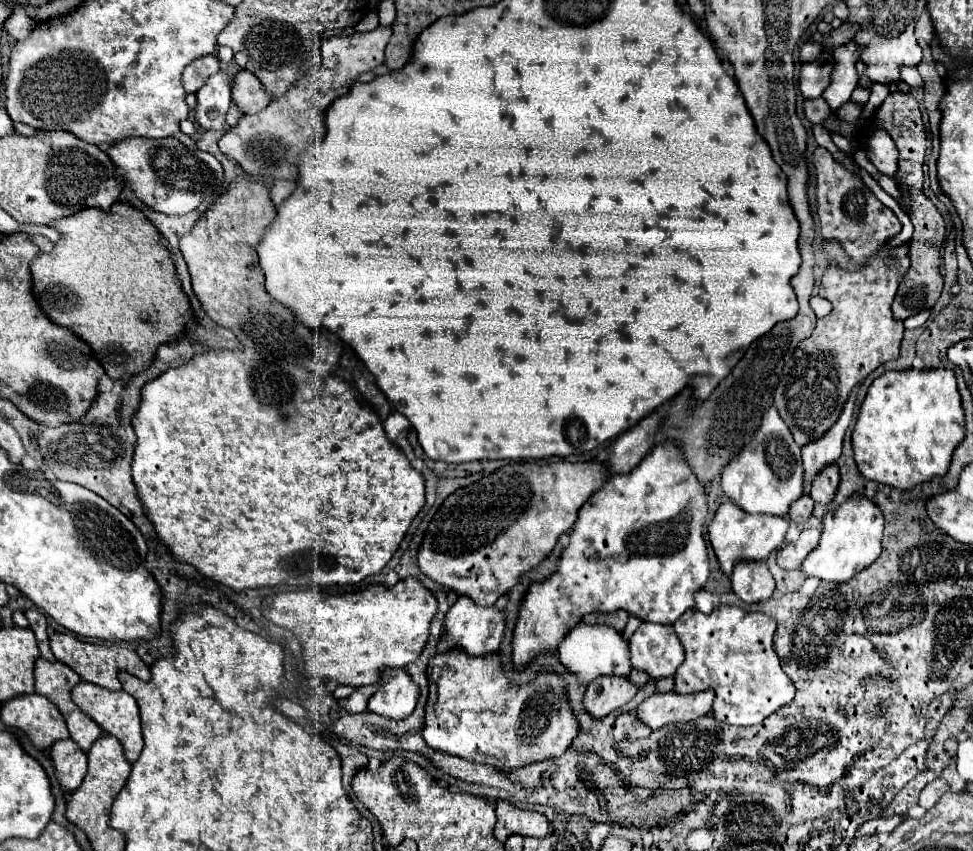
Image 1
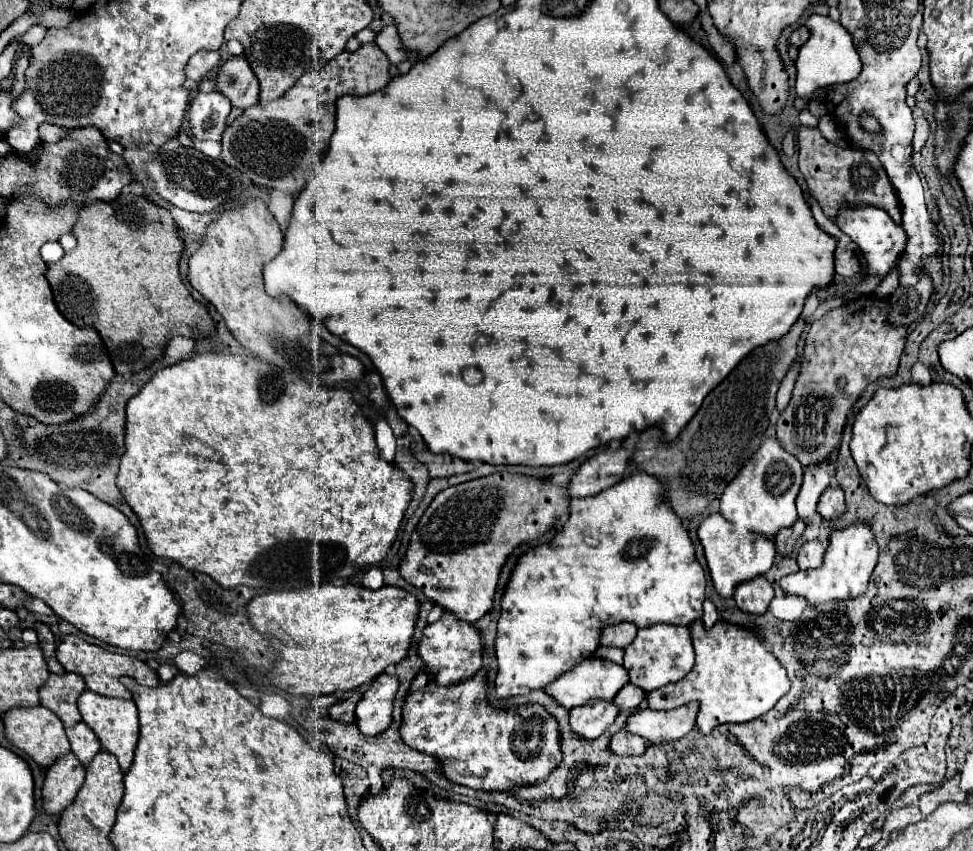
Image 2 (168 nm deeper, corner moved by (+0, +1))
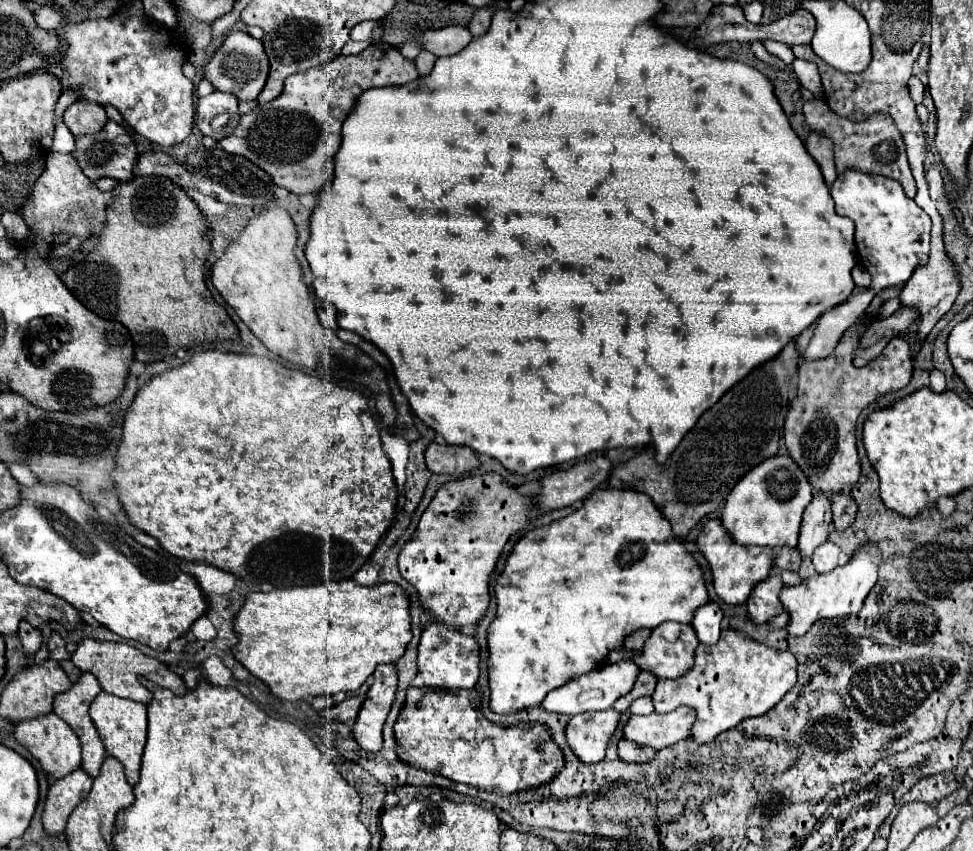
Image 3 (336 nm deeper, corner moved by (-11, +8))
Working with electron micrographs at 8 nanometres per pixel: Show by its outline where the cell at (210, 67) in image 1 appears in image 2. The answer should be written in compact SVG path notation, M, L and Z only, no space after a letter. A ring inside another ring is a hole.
M199 51L185 65L185 75L187 79L199 83L199 91L211 91L213 81L209 81L209 73L219 65L219 61L221 61L219 51Z

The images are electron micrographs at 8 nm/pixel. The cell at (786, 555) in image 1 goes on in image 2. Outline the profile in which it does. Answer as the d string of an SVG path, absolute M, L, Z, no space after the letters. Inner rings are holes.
M807 541L801 545L799 553L797 553L797 563L801 571L807 569L817 569L823 563L823 555L825 555L825 547L819 541Z

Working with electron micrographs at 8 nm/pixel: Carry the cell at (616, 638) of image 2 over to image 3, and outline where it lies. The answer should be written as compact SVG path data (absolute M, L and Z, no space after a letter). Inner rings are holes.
M648 628L636 630L636 632L632 632L632 634L624 640L624 646L630 648L630 650L640 650L640 648L644 646L644 642L646 642L648 636L650 636L650 630L648 630Z

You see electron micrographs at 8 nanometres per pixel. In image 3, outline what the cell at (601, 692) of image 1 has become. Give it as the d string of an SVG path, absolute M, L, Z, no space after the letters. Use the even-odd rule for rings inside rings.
M602 710L596 714L576 714L566 726L570 748L584 764L594 764L604 758L606 744L618 728L620 712Z

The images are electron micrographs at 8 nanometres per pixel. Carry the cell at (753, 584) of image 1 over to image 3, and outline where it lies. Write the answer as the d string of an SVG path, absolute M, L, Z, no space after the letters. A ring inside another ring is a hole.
M770 574L766 580L758 582L748 598L748 614L754 624L764 624L776 614L780 614L782 602L780 602L780 590L784 588L782 578Z

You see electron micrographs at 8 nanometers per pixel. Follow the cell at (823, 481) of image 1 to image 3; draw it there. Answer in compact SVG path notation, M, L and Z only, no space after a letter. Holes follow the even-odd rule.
M830 494L830 502L832 502L832 512L834 512L834 518L832 518L834 528L846 530L858 514L856 500L850 494Z

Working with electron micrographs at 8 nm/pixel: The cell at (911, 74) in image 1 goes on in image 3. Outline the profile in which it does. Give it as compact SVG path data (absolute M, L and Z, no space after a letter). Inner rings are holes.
M912 76L912 78L910 78L910 96L912 96L912 100L914 100L916 104L920 104L922 98L924 98L924 84L920 82L918 76Z

